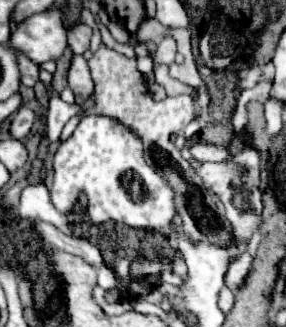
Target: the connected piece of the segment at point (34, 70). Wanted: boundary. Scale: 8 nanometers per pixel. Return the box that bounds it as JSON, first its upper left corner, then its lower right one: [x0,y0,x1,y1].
[18,58,38,86]

